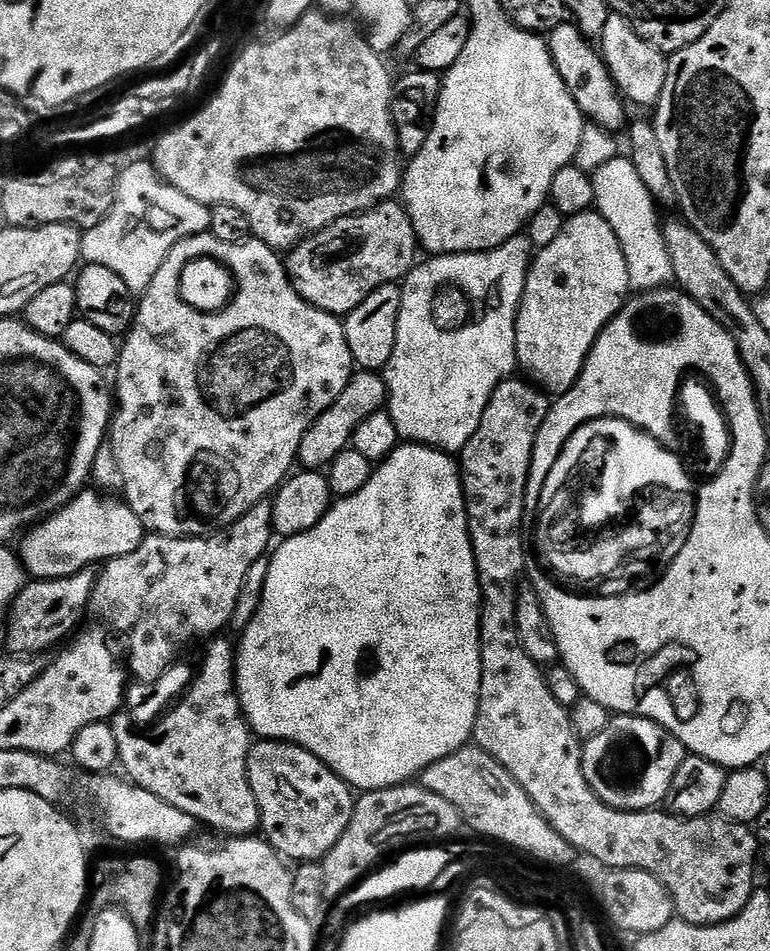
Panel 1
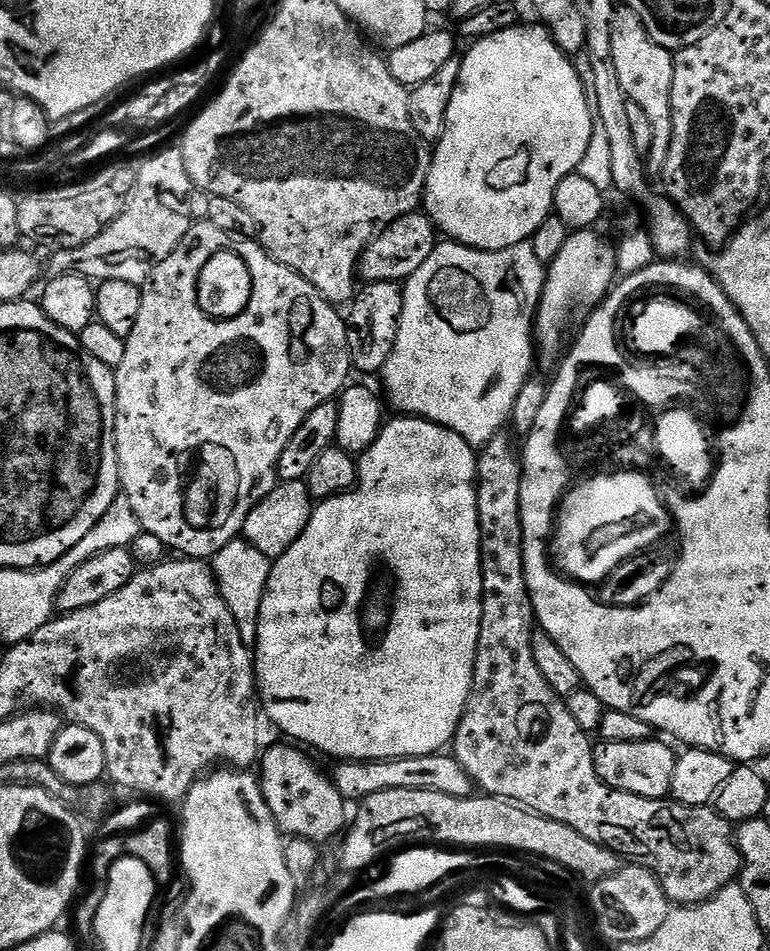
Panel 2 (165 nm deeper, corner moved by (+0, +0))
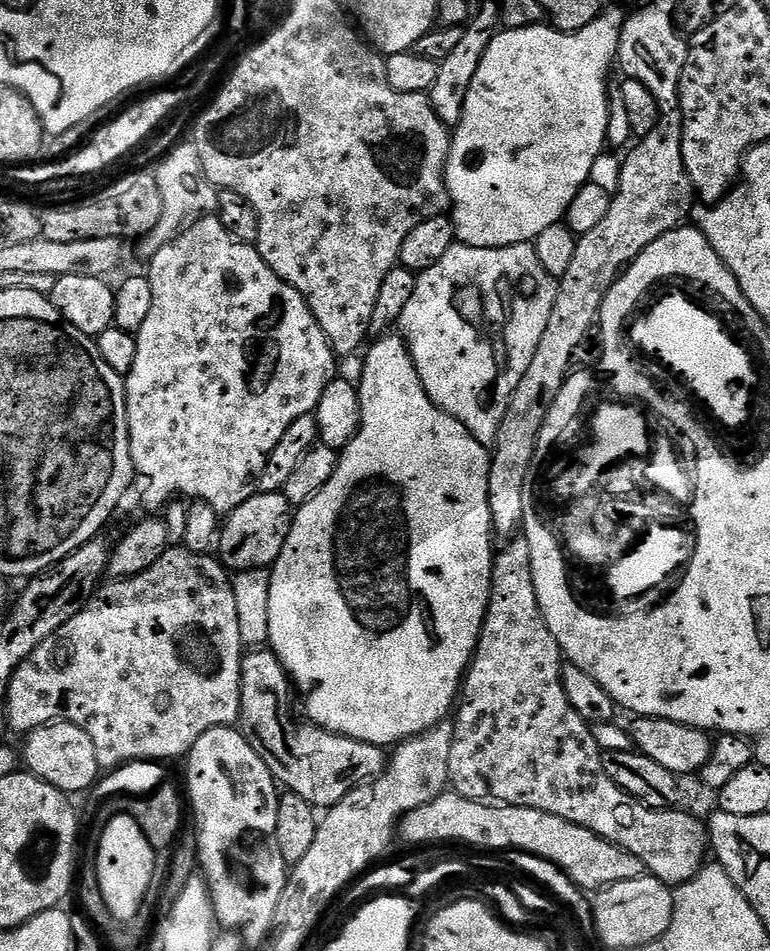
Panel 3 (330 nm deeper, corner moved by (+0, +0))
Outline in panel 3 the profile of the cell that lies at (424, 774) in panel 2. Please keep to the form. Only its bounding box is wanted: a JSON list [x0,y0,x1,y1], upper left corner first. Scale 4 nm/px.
[238,650,386,810]

